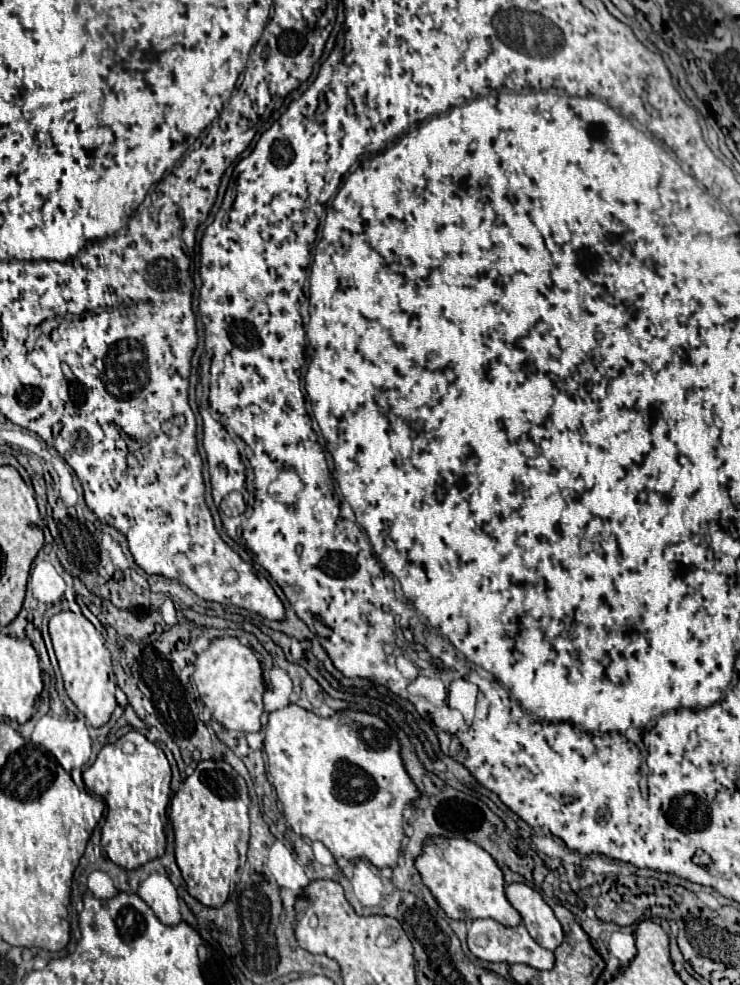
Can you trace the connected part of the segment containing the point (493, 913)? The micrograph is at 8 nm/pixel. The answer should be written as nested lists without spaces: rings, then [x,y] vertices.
[[[451,838],[447,842],[449,846],[443,852],[437,852],[431,844],[425,846],[415,862],[425,886],[433,892],[443,912],[453,920],[493,918],[503,926],[521,924],[521,914],[505,898],[505,878],[491,854],[465,838]]]

